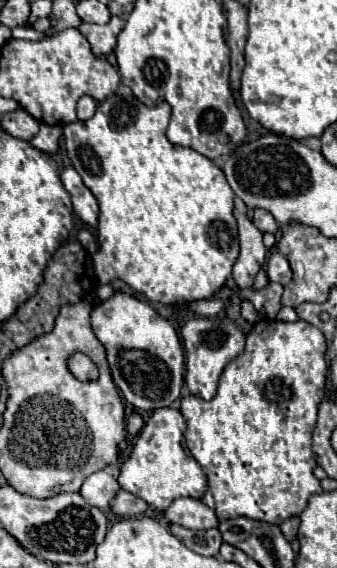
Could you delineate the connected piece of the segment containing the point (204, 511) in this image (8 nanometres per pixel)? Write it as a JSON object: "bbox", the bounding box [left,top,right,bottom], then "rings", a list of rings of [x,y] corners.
{"bbox":[163,497,219,529],"rings":[[[191,497],[175,499],[173,505],[163,513],[163,517],[167,523],[177,523],[187,529],[213,529],[219,525],[217,513],[205,503]]]}

